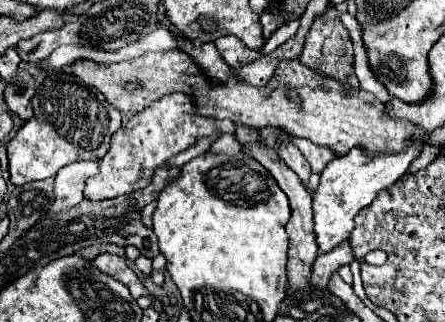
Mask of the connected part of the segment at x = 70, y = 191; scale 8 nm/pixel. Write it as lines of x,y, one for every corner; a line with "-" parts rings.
86,160
86,162
76,162
76,164
64,166
56,174
56,186
54,186
56,202
52,204
52,208
46,216
54,216
56,212
76,206
84,198
82,192
86,186
86,178
96,176
96,174
98,174
98,160

